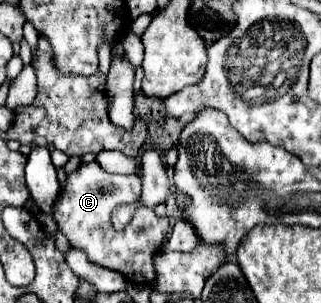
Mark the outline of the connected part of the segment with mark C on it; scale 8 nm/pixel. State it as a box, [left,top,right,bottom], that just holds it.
[53,161,169,285]

